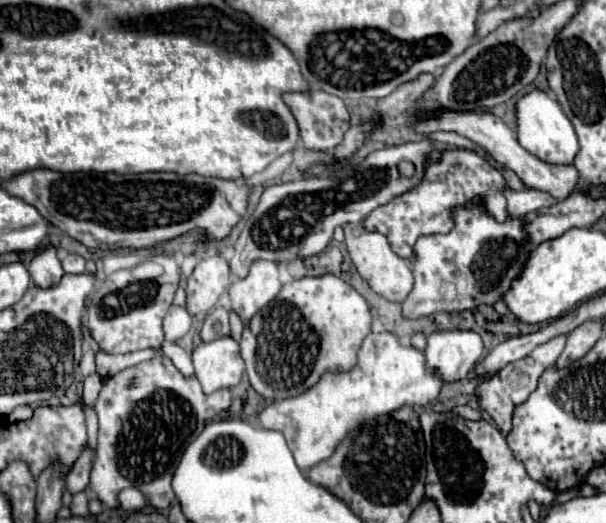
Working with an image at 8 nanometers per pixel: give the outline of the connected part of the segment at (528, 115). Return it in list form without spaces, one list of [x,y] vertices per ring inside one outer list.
[[[534,88],[516,102],[516,136],[520,146],[524,146],[534,156],[552,164],[572,164],[578,152],[578,138],[572,122],[564,114],[560,102],[550,94]]]

